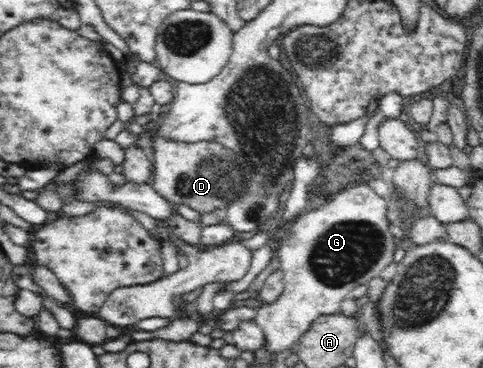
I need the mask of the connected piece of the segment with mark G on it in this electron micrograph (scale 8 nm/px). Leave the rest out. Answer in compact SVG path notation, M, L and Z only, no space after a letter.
M363 183L332 195L324 205L291 222L276 253L284 277L283 292L276 301L255 308L254 321L264 332L266 348L283 352L298 344L318 316L337 313L354 288L381 276L397 248L387 213L387 199Z

